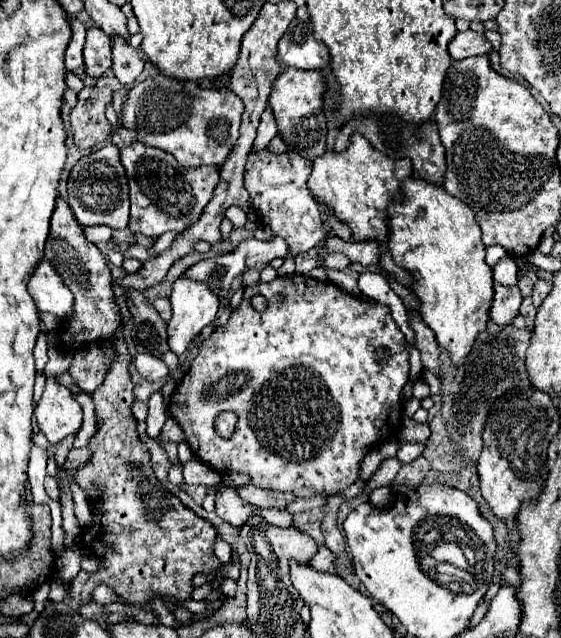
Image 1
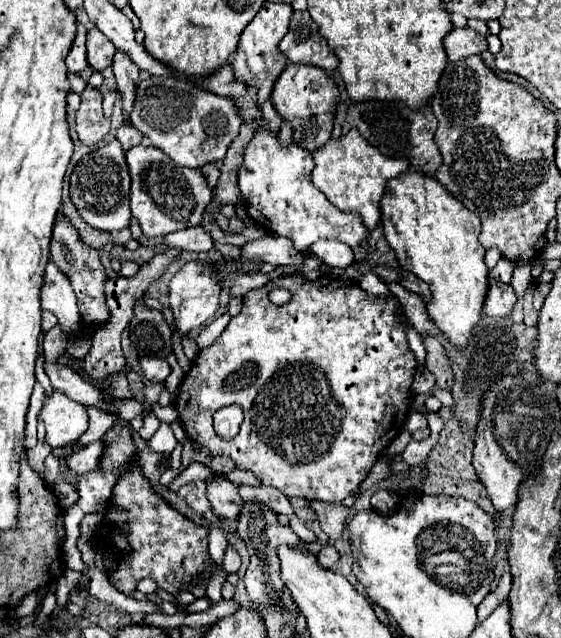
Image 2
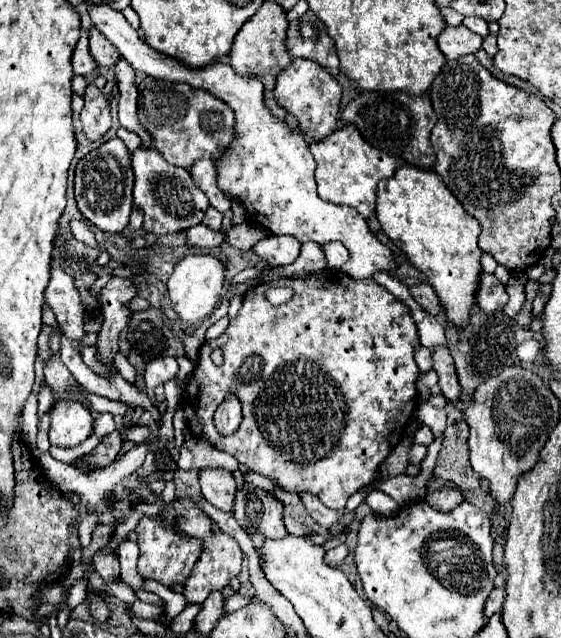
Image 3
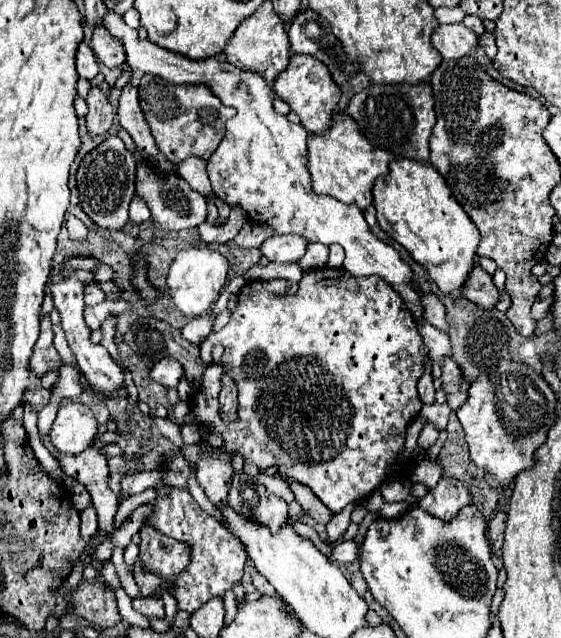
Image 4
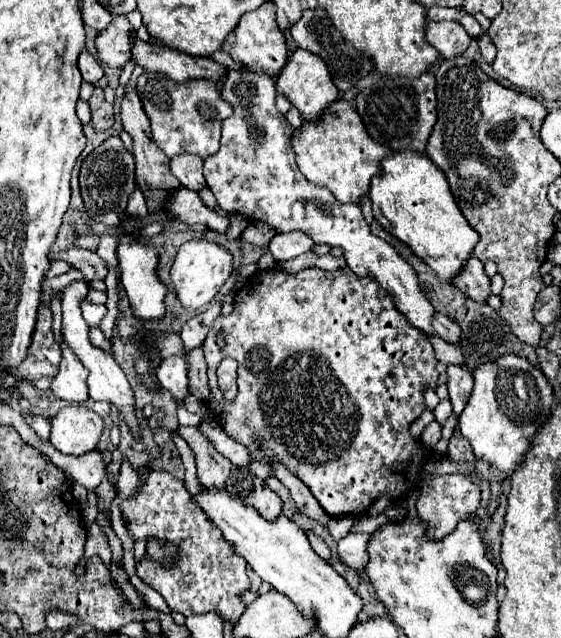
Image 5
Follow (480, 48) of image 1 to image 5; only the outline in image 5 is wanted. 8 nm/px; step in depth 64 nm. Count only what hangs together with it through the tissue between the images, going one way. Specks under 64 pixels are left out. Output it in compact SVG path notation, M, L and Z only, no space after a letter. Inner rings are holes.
M428 22L426 40L440 52L440 56L458 58L468 50L472 36L468 36L460 22Z

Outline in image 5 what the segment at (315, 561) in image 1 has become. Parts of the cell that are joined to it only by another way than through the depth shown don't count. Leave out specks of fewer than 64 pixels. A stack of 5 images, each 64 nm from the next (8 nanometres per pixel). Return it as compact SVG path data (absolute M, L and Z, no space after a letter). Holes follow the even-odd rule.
M350 532L346 538L338 542L338 556L346 566L352 566L362 572L364 564L368 562L368 552L366 552L366 542L368 534L354 534Z

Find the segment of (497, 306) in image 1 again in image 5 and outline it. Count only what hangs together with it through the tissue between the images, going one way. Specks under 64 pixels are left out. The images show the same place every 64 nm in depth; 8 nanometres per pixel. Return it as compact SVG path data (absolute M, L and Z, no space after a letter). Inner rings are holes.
M470 256L464 270L456 276L454 286L458 290L462 290L468 298L472 298L472 300L476 300L480 304L486 304L486 300L492 294L490 292L490 278L486 276L482 262L478 258L474 258L474 256Z

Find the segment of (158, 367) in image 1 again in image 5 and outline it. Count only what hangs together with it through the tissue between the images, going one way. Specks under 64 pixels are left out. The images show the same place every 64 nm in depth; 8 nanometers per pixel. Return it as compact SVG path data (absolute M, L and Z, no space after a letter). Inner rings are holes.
M172 356L160 362L156 370L158 382L178 400L188 396L188 376L186 376L186 362L182 356Z

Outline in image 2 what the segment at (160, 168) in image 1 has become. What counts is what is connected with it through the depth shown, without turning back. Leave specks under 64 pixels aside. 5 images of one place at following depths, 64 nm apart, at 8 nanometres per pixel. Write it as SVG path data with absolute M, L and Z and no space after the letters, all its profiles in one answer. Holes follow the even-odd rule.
M134 146L126 150L126 164L132 178L132 190L130 190L130 206L132 206L132 218L138 220L142 232L146 238L162 238L168 232L176 232L188 226L198 226L202 220L202 214L212 200L212 192L208 186L208 180L204 178L204 172L200 168L178 168L162 150L154 146Z

